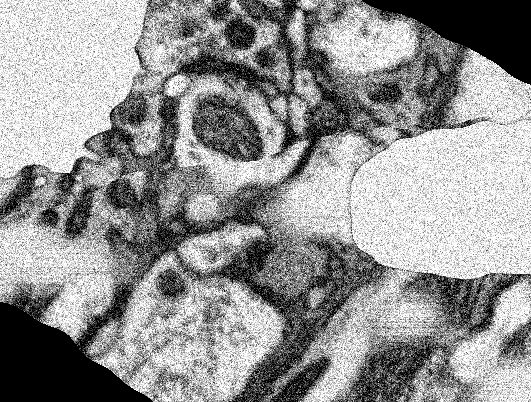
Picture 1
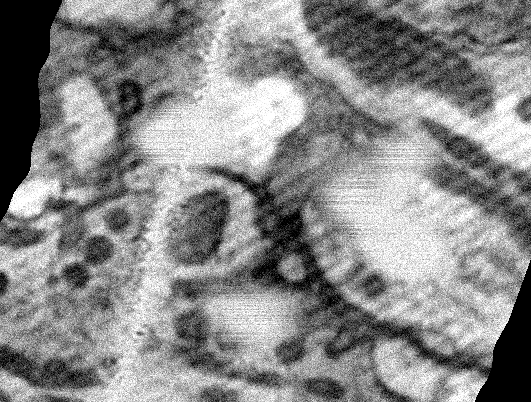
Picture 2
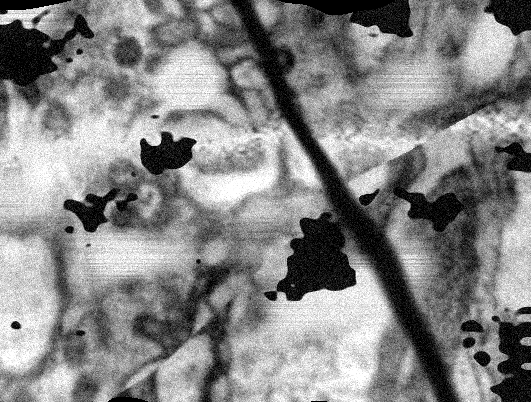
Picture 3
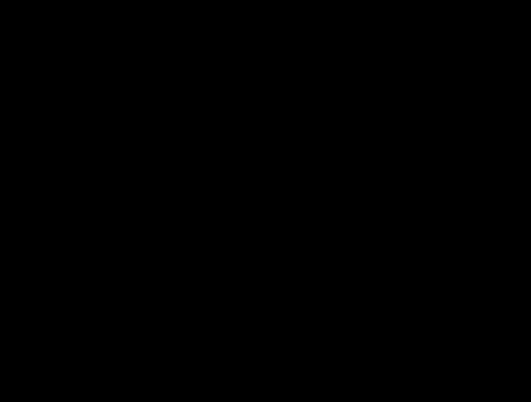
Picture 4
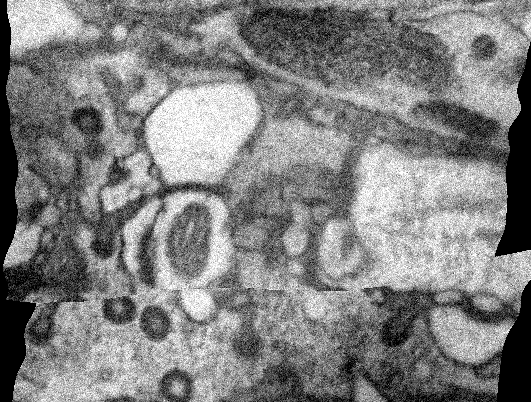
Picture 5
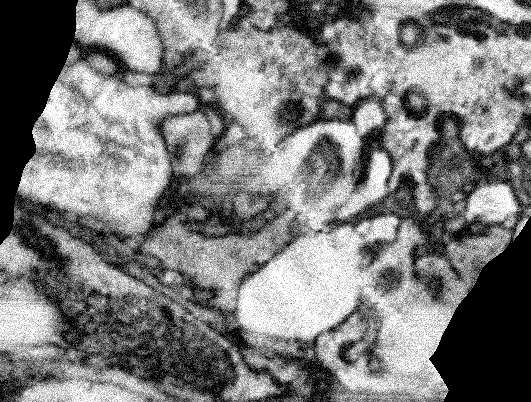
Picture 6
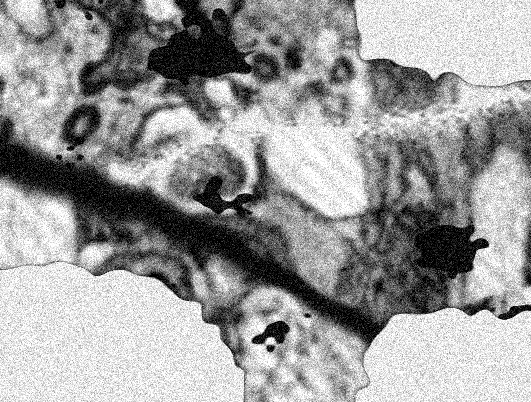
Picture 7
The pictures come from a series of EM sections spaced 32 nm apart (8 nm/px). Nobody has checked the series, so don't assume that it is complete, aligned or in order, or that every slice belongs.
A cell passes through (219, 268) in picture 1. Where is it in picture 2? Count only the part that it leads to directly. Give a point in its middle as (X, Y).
(338, 256)

